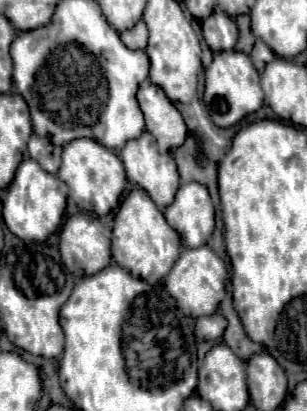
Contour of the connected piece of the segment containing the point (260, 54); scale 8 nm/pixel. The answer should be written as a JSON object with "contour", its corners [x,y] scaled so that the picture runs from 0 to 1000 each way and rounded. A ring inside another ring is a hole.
{"contour":[[[834,97],[827,117],[821,117],[821,127],[814,127],[814,141],[821,141],[821,151],[827,151],[834,170],[840,170],[840,175],[853,175],[853,170],[860,170],[860,161],[866,161],[873,151],[886,151],[899,136],[893,136],[893,127],[866,112],[866,102]]]}

